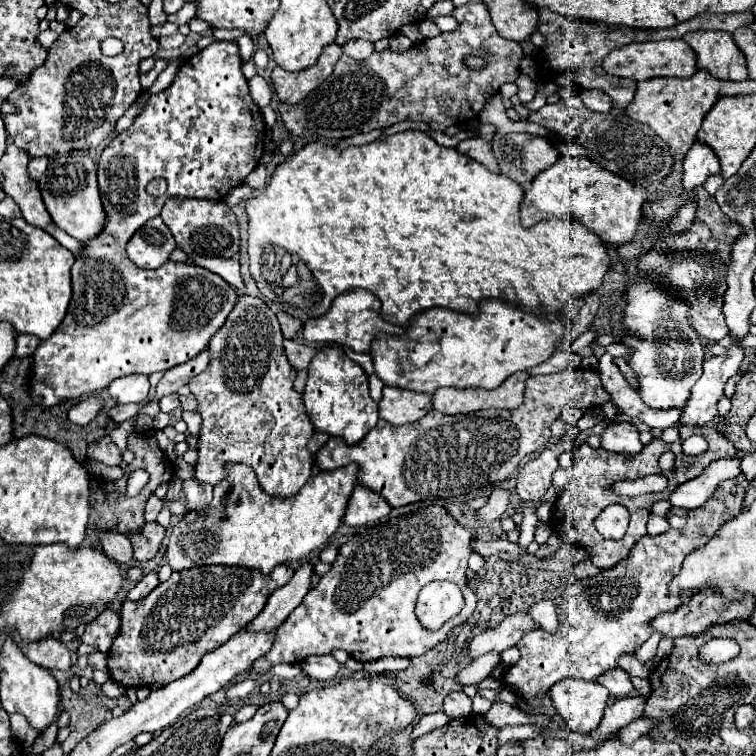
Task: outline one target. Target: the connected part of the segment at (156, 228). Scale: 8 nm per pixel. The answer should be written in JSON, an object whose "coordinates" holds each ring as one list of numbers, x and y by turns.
{"coordinates":[[154,217,144,227,140,227,130,239,128,257,134,265,142,269,156,269,168,261,174,249,176,241,170,229,160,217]]}

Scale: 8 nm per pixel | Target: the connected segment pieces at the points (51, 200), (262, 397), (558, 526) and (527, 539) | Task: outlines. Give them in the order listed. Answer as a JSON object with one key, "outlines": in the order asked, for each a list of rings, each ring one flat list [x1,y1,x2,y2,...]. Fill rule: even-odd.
{"outlines":[[[60,155,52,157,48,169,40,177,40,191,44,205,54,223,78,241,88,241,104,227,104,211,96,183,96,163,86,155]],[[240,297,224,329,214,333,208,343,210,365,204,373,194,377,188,387,198,401,198,413,202,415,202,431,198,435,198,461,194,465,194,477,202,483,218,485,222,481,224,469,228,463,244,463,254,469,262,489,270,495,288,497,294,495,312,475,314,459,306,443,312,437,314,429,306,415,302,395,294,391,292,383,296,369,290,367,284,347,282,333,276,319,276,313,262,297]],[[684,427,682,429,682,435,676,443,672,445,664,445,664,441,656,441,652,439,648,445,644,445,644,449,638,453,638,455,624,455,624,453,608,453,604,449,590,449,586,443,582,443,576,451,574,451,574,467,570,469,570,481,568,485,564,487,564,493,562,497,556,501,556,513,558,515,552,515,552,525,556,531,562,531,566,533,568,541,574,543,574,545,584,545,584,549,590,553,590,559,596,567,602,567,602,569,608,569,612,565,616,565,618,561,622,561,624,557,628,557,632,545,646,535,646,521,648,521,648,515,650,515,650,507,654,501,662,499,662,497,656,497,656,495,646,495,642,497,640,501,638,499,624,499,623,496,612,493,612,483,616,481,622,481,622,479,634,479,634,477,646,477,646,475,656,475,656,473,664,473,660,467,658,467,658,459,664,451,672,451,676,455,676,469,686,469,686,465,690,465,690,477,696,477,708,463,716,461,716,459,724,459,724,457,734,457,736,455,736,449,732,443,728,443,724,439,724,435,720,435,716,429,712,427],[690,435,702,435,706,441,708,441,708,451,700,457,686,457,680,449,680,443,690,437],[615,503,622,503,630,509,630,515,632,515,632,521,630,521,630,527,628,527,628,535,624,535,620,541,614,541,614,539,604,539,596,527,594,527,594,519,598,515,598,511,602,511,606,505,612,505]],[[525,507,522,509,523,520,519,527,520,536,518,544,521,548,526,549,531,542,534,541,534,533,537,527,538,518,536,516,536,508]]]}

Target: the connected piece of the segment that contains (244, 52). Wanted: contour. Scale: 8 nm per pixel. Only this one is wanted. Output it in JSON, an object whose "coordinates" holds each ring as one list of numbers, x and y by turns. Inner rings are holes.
{"coordinates":[[248,35,241,36,237,40,237,45,239,47,242,62,249,61,255,52,255,45,251,37]]}

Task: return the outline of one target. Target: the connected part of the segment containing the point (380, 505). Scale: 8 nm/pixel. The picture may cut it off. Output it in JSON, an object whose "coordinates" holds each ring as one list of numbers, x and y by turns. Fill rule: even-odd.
{"coordinates":[[356,485,354,493,348,501,344,523,350,527,366,525,370,521,378,521,378,519,386,517,390,511,392,511,392,507,380,493,368,489,364,485]]}

